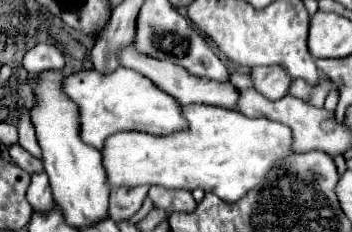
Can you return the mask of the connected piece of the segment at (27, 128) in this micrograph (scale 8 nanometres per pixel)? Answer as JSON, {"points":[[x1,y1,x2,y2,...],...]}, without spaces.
{"points":[[21,111,21,119,19,119,19,145,23,149,27,149,31,155,41,159,41,147,35,139,35,127,31,125,29,119,29,111]]}

